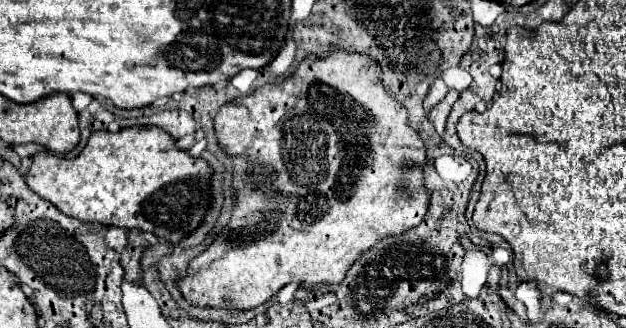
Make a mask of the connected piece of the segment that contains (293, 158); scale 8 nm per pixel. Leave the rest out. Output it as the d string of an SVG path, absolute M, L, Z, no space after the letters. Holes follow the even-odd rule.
M331 47L327 57L309 55L301 61L297 71L283 79L277 85L263 85L255 89L247 97L237 97L225 103L219 113L215 115L215 137L219 147L231 157L233 161L233 191L235 191L235 209L231 215L231 233L221 233L215 241L195 259L191 259L189 269L195 269L193 275L185 273L185 277L177 279L177 287L183 299L195 307L213 307L213 309L237 309L247 311L259 307L261 303L269 301L281 287L297 281L305 289L317 289L319 285L335 285L341 283L355 259L375 247L375 243L383 241L391 235L401 235L413 227L417 227L427 209L431 191L425 187L423 181L423 167L425 167L425 143L417 131L407 123L407 109L395 101L391 93L387 93L383 85L383 71L377 59L369 55L341 51L341 47ZM283 203L289 203L289 213L281 209Z

